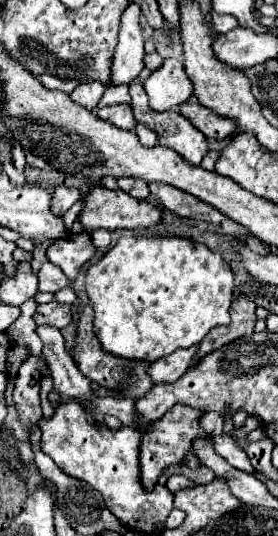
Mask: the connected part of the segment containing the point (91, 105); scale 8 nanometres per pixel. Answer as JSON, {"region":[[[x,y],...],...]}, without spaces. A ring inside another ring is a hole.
{"region":[[[82,82],[82,86],[78,86],[78,90],[74,90],[70,96],[76,104],[84,106],[86,110],[94,110],[102,94],[104,94],[102,82]]]}

